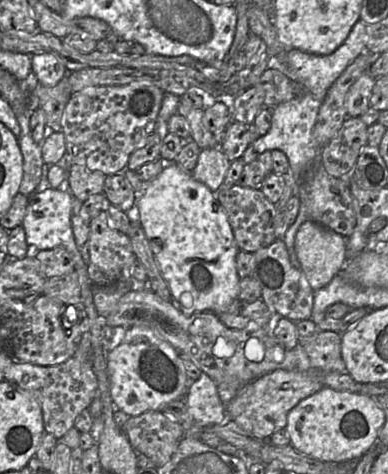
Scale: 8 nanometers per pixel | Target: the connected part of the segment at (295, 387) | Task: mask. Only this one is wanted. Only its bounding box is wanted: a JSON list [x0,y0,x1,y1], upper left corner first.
[227,369,323,439]

